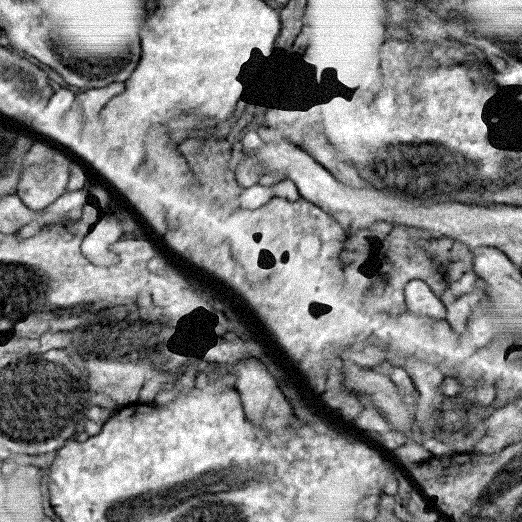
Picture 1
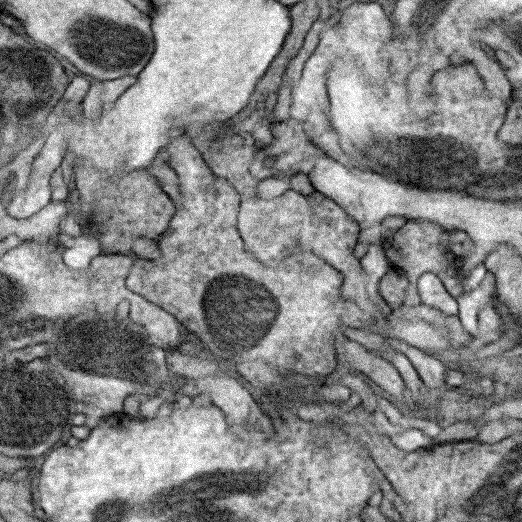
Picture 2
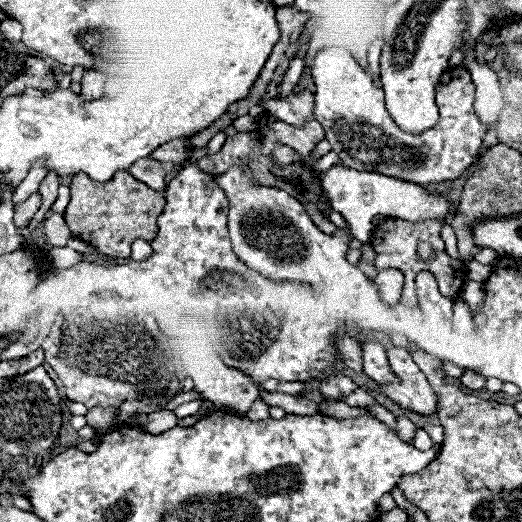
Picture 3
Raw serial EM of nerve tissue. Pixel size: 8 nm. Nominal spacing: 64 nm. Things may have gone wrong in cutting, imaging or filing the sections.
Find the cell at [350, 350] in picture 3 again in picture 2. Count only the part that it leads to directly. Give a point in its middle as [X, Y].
[358, 357]

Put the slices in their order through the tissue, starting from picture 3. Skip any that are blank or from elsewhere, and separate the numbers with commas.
3, 2, 1

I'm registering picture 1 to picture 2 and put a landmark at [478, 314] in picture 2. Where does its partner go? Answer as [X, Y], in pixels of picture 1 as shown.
[468, 318]

